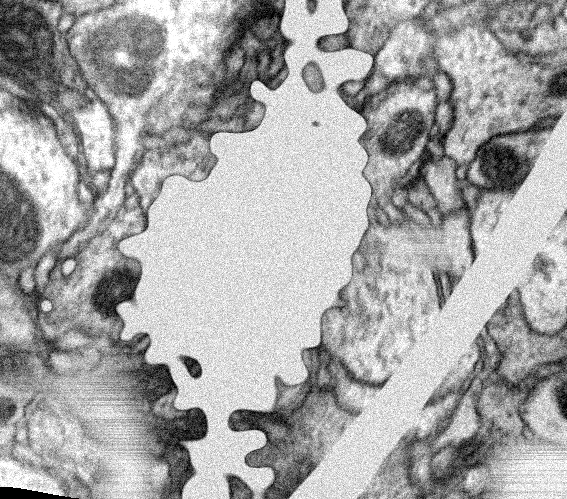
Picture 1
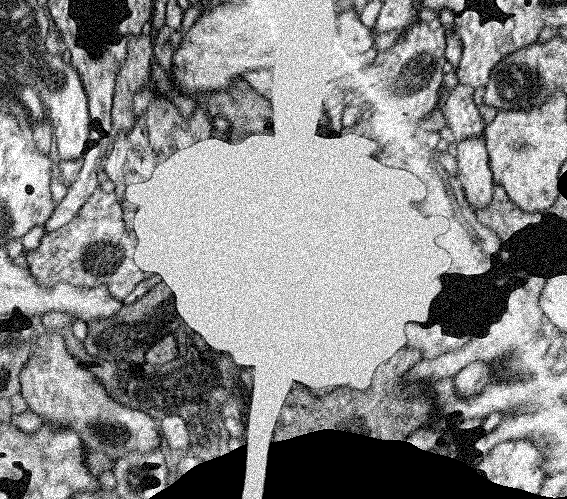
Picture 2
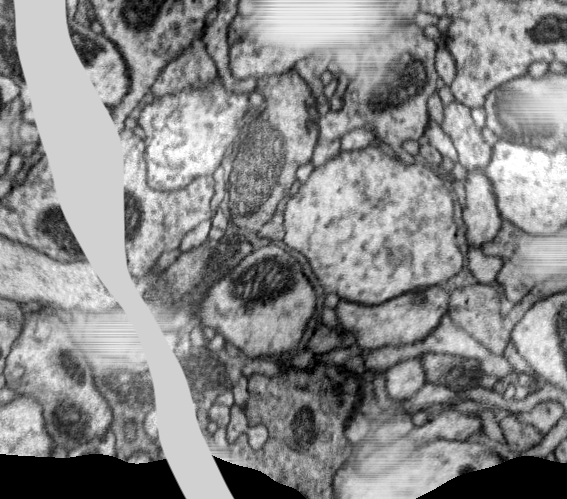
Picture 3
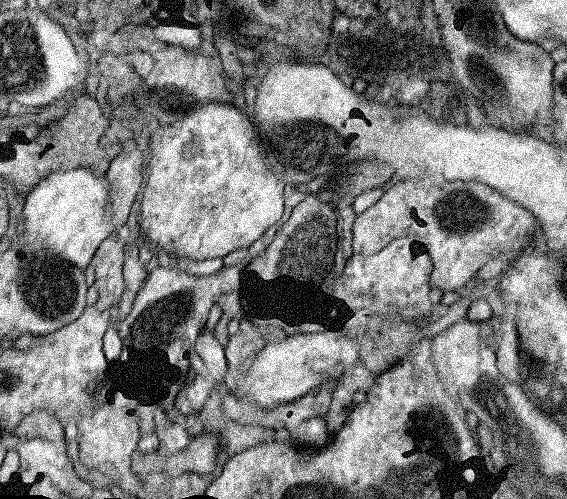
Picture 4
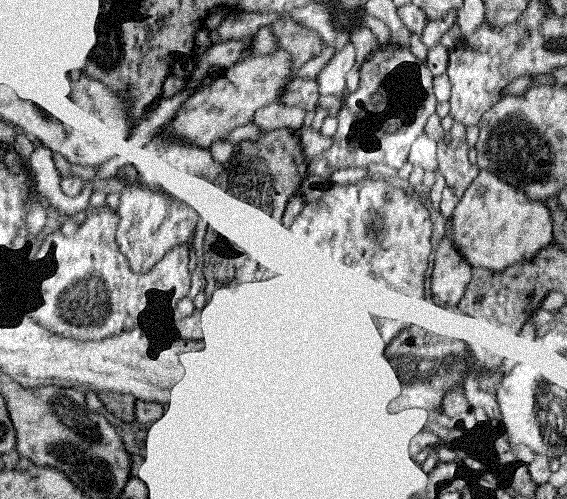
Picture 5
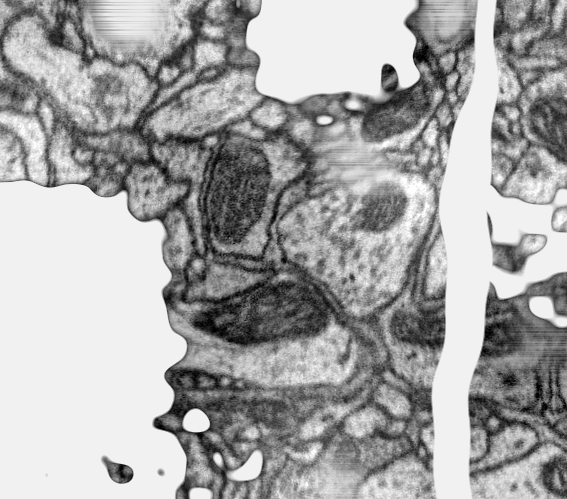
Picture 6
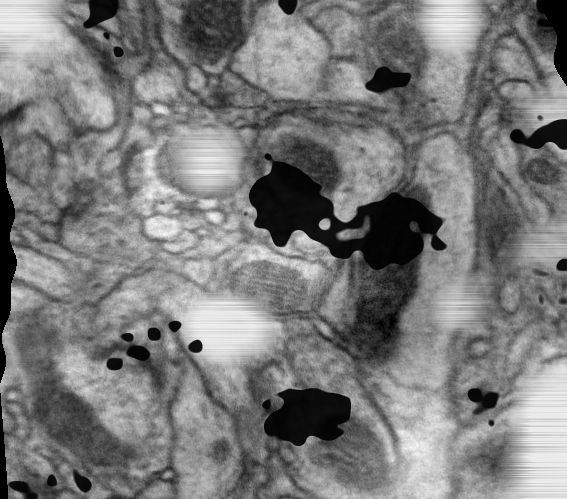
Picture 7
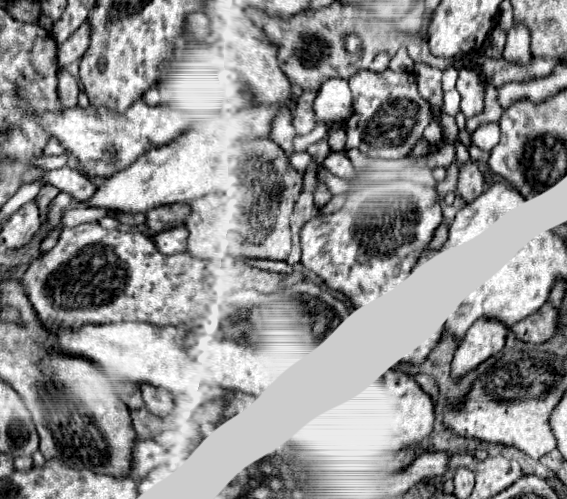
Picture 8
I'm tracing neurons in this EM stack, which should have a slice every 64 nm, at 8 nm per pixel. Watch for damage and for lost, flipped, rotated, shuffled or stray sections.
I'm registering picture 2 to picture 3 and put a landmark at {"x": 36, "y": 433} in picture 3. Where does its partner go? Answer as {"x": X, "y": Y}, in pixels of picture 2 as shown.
{"x": 74, "y": 447}

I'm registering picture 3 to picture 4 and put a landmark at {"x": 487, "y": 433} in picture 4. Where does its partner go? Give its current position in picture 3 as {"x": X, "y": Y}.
{"x": 80, "y": 16}

